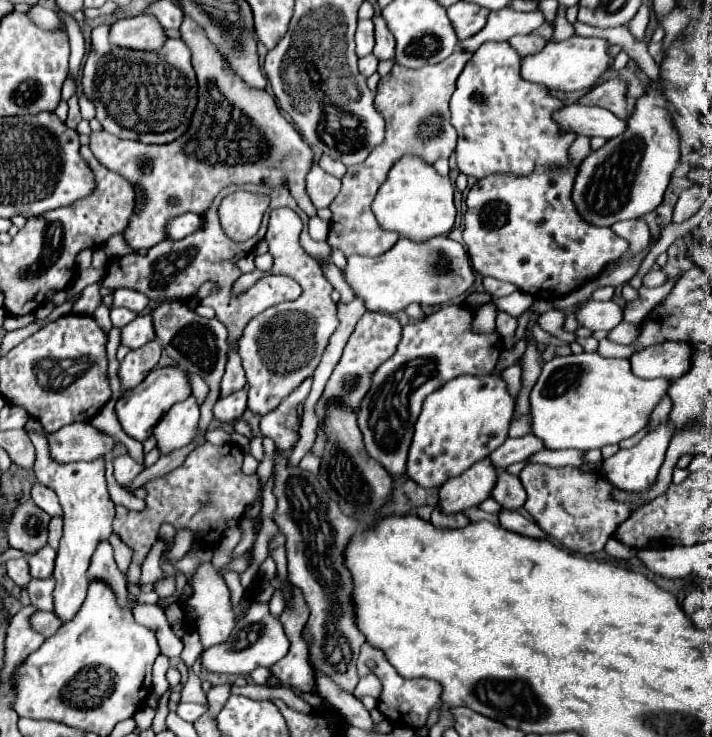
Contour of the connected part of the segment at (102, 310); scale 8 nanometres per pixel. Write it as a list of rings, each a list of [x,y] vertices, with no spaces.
[[[100,305],[96,311],[93,313],[93,317],[95,318],[95,321],[100,325],[102,330],[108,334],[112,328],[112,322],[109,319],[110,318],[110,310],[105,305]]]

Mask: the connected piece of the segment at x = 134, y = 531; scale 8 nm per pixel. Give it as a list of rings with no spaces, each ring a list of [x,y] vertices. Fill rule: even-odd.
[[[202,441],[194,451],[188,453],[186,461],[180,467],[144,485],[148,491],[148,497],[146,497],[148,507],[144,511],[138,513],[126,507],[116,507],[114,533],[132,551],[132,561],[126,571],[128,581],[138,583],[142,561],[150,551],[152,543],[156,541],[156,535],[162,523],[172,523],[176,529],[188,527],[196,535],[200,535],[204,541],[212,543],[226,529],[234,527],[236,521],[240,521],[248,503],[252,503],[260,495],[258,475],[244,475],[240,467],[242,467],[242,451],[238,445],[228,443],[222,447],[216,447],[208,441]],[[204,499],[210,499],[210,503],[202,505]]]

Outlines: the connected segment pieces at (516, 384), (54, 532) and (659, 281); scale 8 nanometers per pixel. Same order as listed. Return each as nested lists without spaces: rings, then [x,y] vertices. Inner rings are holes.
[[[516,363],[502,373],[502,379],[506,381],[506,387],[508,387],[508,391],[510,391],[514,401],[518,399],[518,393],[520,393],[520,387],[522,387],[522,379],[520,377],[522,377],[522,371],[520,371],[520,367]]]
[[[52,517],[48,523],[48,545],[58,549],[60,537],[62,537],[62,517]]]
[[[654,269],[650,271],[646,277],[644,277],[644,285],[646,287],[658,287],[658,285],[664,285],[668,281],[668,275],[664,269]]]

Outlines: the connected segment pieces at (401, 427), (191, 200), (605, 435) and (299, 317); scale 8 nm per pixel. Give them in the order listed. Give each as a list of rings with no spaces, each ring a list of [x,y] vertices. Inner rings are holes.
[[[446,305],[422,321],[402,327],[396,353],[374,371],[370,391],[364,395],[358,409],[358,427],[364,435],[366,451],[372,459],[382,463],[388,473],[406,473],[414,423],[426,395],[460,375],[488,375],[494,369],[502,353],[502,337],[498,333],[472,333],[472,317],[474,313],[468,305]]]
[[[184,17],[180,33],[182,41],[192,51],[192,65],[198,77],[198,107],[190,129],[178,141],[168,145],[124,141],[106,131],[90,135],[90,149],[98,161],[146,191],[146,207],[134,209],[124,233],[128,245],[134,249],[158,245],[164,241],[164,227],[170,217],[186,211],[204,213],[220,189],[240,183],[260,183],[270,187],[288,183],[290,195],[296,199],[298,207],[308,217],[314,217],[316,207],[304,187],[304,177],[312,167],[312,151],[300,133],[282,117],[274,99],[264,89],[246,87],[246,83],[230,71],[226,57],[210,43],[194,19]],[[172,197],[178,199],[176,205],[170,203]]]
[[[580,353],[580,355],[566,355],[566,357],[554,357],[552,361],[546,361],[542,365],[542,373],[536,381],[536,385],[532,387],[530,391],[530,415],[532,415],[532,433],[536,437],[540,437],[544,441],[544,445],[548,449],[580,449],[580,451],[588,451],[588,449],[602,449],[604,445],[616,445],[620,443],[622,439],[628,439],[632,435],[636,435],[640,429],[644,429],[648,425],[648,419],[654,411],[654,407],[668,395],[668,387],[670,387],[670,379],[642,379],[642,377],[636,377],[632,373],[632,367],[630,367],[630,361],[628,359],[608,359],[608,357],[602,357],[598,353]]]
[[[274,209],[270,213],[266,243],[268,243],[268,253],[274,255],[274,261],[276,261],[274,267],[270,269],[270,275],[288,275],[288,277],[292,277],[302,287],[302,295],[296,301],[274,305],[274,307],[262,311],[260,315],[256,315],[246,325],[244,335],[240,339],[240,351],[238,353],[242,357],[242,365],[244,365],[244,371],[246,371],[246,381],[250,385],[250,389],[248,389],[248,409],[256,415],[266,415],[266,413],[274,411],[282,403],[284,397],[288,397],[306,377],[310,377],[314,373],[314,369],[318,367],[320,357],[322,357],[322,353],[328,345],[330,335],[338,327],[336,303],[330,299],[332,285],[324,277],[318,261],[312,259],[310,255],[306,255],[306,251],[302,251],[302,247],[298,243],[300,231],[302,231],[302,221],[292,209]]]

